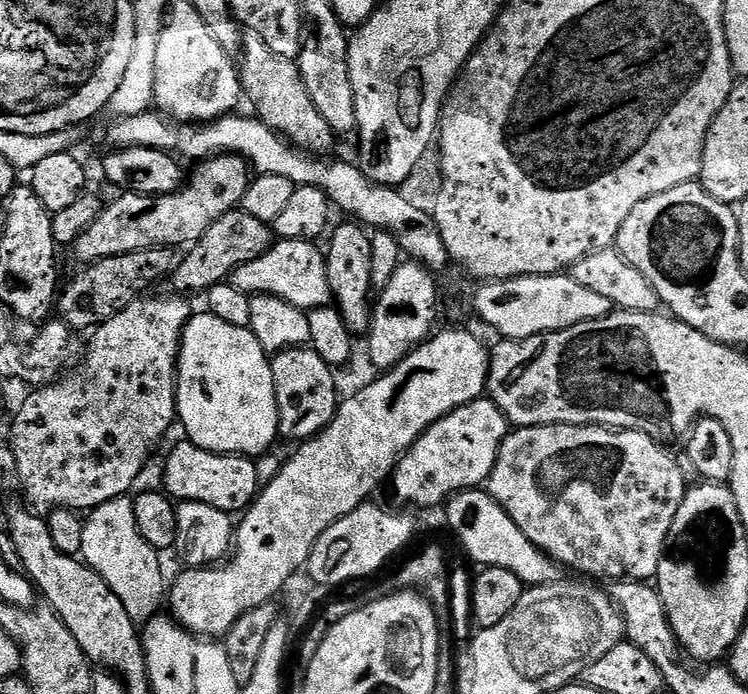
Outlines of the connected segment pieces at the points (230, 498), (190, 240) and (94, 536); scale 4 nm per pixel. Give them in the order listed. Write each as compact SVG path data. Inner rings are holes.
M191 442L176 444L164 464L163 491L173 501L193 500L214 506L229 514L243 513L256 499L262 481L256 473L256 460L239 454L202 450Z
M220 153L207 161L201 161L191 174L181 183L175 192L165 196L143 196L140 192L124 192L113 204L105 203L101 207L98 218L90 222L74 245L76 256L81 265L93 264L95 260L110 258L118 254L130 254L134 250L146 250L147 248L170 248L179 249L179 244L191 246L222 216L224 213L233 211L243 203L245 190L250 183L250 173L247 161L240 156L233 156L231 153Z
M125 494L110 498L110 502L102 502L87 513L79 555L89 568L93 568L103 578L106 586L110 586L110 590L114 590L114 594L122 598L126 614L130 614L137 625L143 626L161 611L162 601L166 596L166 580L164 584L161 553L150 546L146 538L142 538L138 522L134 518L132 501L133 497Z

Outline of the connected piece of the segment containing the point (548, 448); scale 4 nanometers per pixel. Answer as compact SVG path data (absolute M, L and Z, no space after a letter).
M539 424L529 428L516 428L504 437L498 450L498 458L494 462L494 470L486 481L486 490L502 506L502 510L508 512L514 526L518 526L518 530L522 530L522 534L526 534L526 538L534 542L538 550L542 550L550 559L556 561L561 569L573 568L574 571L581 572L576 574L596 582L604 582L600 580L606 579L607 576L612 582L621 580L648 582L655 577L658 562L662 562L666 554L668 535L674 526L674 514L678 514L678 506L682 506L682 498L686 491L684 472L680 469L679 462L668 452L671 451L665 445L659 444L657 440L651 440L641 432L605 428L595 424Z

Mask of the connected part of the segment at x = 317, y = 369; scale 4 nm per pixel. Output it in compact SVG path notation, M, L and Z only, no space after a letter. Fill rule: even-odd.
M310 346L283 348L271 357L274 390L278 406L279 435L288 440L303 442L312 439L328 427L336 417L338 395L333 369Z

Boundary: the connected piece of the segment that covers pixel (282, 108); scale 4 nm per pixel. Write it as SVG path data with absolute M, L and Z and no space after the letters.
M251 34L242 40L242 55L238 60L240 87L245 101L252 103L255 119L262 121L270 130L284 137L289 144L302 152L323 157L328 154L334 141L334 133L310 102L310 94L306 94L306 86L300 77L300 65L296 60L282 58L282 54L274 54L262 38Z

